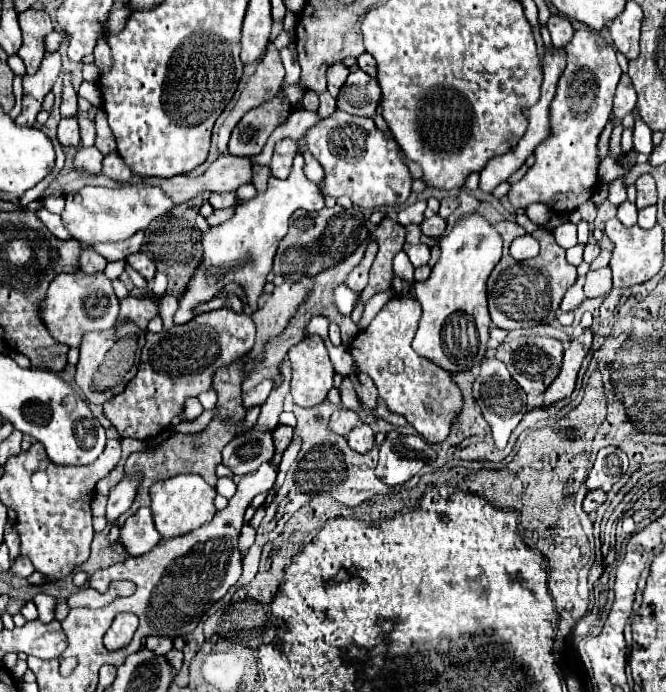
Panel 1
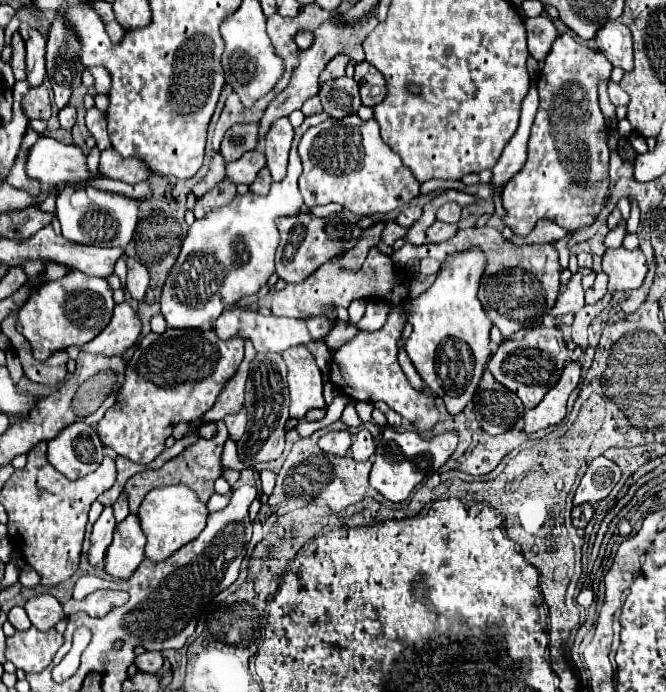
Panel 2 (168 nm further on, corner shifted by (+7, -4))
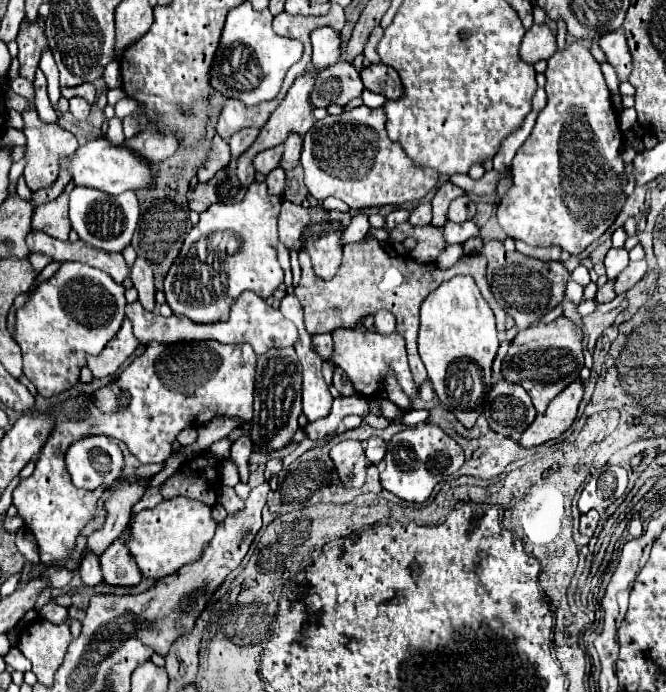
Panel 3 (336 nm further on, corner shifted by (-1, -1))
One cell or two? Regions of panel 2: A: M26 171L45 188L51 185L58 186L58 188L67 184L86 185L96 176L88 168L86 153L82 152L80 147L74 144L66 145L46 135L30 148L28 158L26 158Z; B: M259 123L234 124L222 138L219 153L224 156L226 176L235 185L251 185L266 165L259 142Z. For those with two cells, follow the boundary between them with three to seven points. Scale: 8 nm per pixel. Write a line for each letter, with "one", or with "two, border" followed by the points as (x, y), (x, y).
A: one
B: two, border (259, 147), (248, 150), (235, 160), (227, 163)

